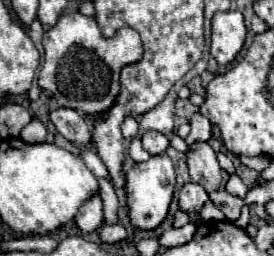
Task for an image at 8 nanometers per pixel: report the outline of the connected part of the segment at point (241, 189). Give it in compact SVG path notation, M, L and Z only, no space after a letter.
M230 174L230 180L226 182L226 192L234 194L234 196L238 196L238 198L244 198L244 196L248 194L248 190L250 190L250 188L240 180L238 174Z

